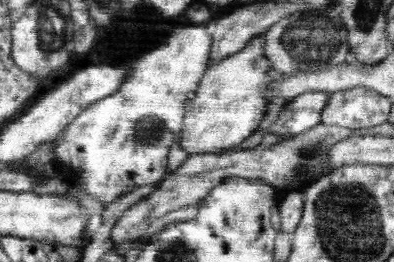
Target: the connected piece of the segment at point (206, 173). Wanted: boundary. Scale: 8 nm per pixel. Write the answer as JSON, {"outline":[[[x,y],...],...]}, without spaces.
{"outline":[[[322,122],[303,133],[296,133],[293,139],[282,140],[273,146],[257,145],[241,151],[192,153],[183,164],[172,172],[153,193],[129,207],[111,230],[115,245],[134,242],[143,237],[148,227],[167,212],[181,207],[199,205],[210,191],[227,177],[237,176],[245,179],[262,179],[274,188],[283,188],[292,171],[300,165],[317,165],[324,160],[325,150],[347,136],[355,135],[355,129],[327,126]]]}

